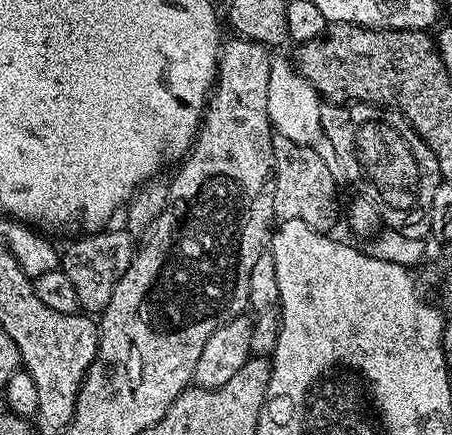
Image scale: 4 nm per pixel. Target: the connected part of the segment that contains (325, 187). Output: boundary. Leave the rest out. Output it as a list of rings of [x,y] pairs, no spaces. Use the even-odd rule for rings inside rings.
[[[273,134],[276,181],[273,213],[276,220],[305,221],[309,229],[331,233],[339,223],[339,187],[335,184],[336,172],[331,172],[326,161],[319,158],[323,157],[318,150],[289,141],[289,137],[284,135]]]

